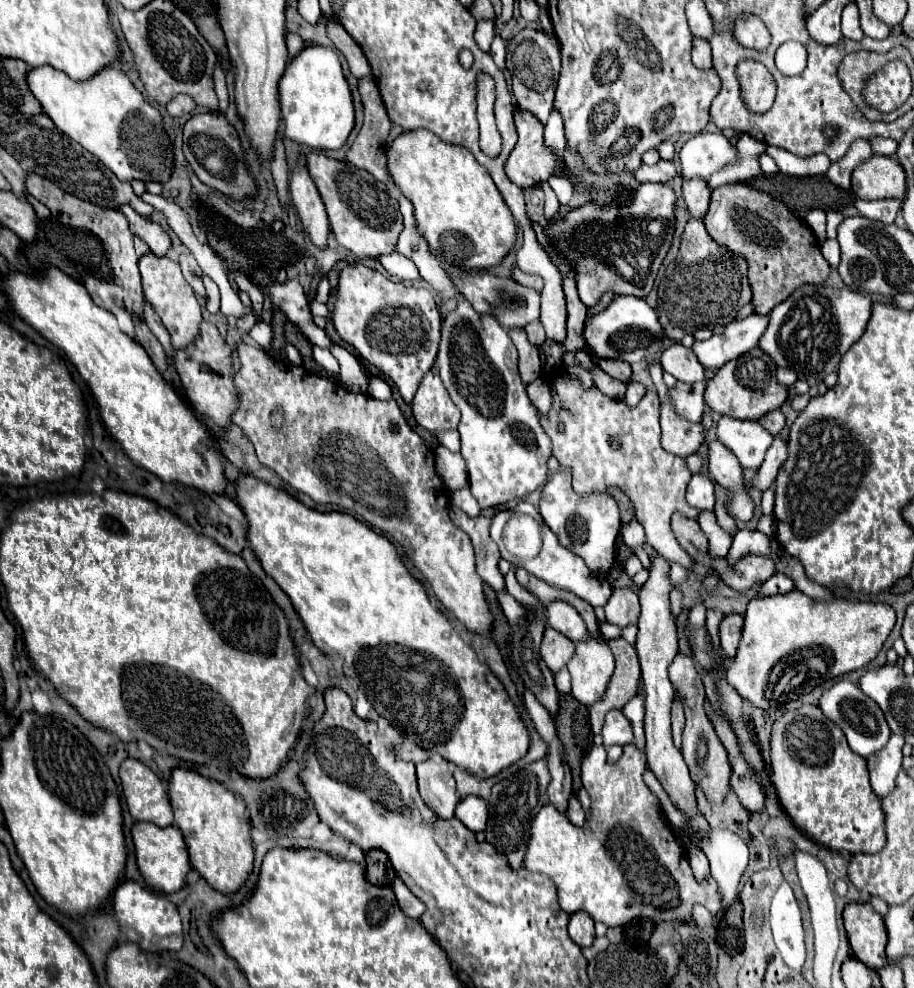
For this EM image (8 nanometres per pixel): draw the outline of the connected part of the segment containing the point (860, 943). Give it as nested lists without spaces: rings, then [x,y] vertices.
[[[847,904],[843,910],[843,922],[857,960],[873,970],[879,970],[889,962],[885,954],[887,932],[883,926],[883,918],[873,910],[871,904]]]

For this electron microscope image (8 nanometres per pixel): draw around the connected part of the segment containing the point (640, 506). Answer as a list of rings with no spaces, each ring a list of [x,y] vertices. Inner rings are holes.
[[[569,372],[563,374],[551,374],[547,376],[549,382],[549,392],[551,392],[551,408],[547,414],[539,414],[541,426],[549,434],[553,442],[553,456],[559,460],[561,466],[571,466],[573,470],[573,490],[581,496],[589,494],[605,494],[609,496],[611,488],[619,488],[631,502],[635,520],[645,528],[645,542],[667,562],[677,562],[683,568],[693,566],[693,558],[681,548],[681,544],[675,540],[673,528],[671,528],[671,516],[675,512],[687,516],[687,518],[697,518],[699,510],[689,506],[685,500],[685,488],[689,482],[689,468],[685,464],[685,458],[673,456],[661,448],[661,430],[659,430],[659,398],[657,392],[647,392],[641,402],[635,408],[629,408],[625,400],[609,398],[605,396],[599,388],[585,388],[577,376],[571,376]],[[563,422],[565,432],[557,430],[557,424]],[[609,436],[619,436],[621,438],[621,448],[613,450],[609,446]]]

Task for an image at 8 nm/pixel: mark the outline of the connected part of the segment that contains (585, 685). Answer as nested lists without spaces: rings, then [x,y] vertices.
[[[587,636],[575,644],[575,654],[567,662],[571,672],[571,694],[585,706],[597,702],[609,684],[615,662],[603,636]]]

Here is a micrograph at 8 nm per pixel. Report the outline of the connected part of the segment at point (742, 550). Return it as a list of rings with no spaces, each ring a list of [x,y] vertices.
[[[739,530],[733,538],[733,546],[729,550],[729,560],[737,562],[745,554],[761,554],[769,556],[769,538],[757,530]]]

